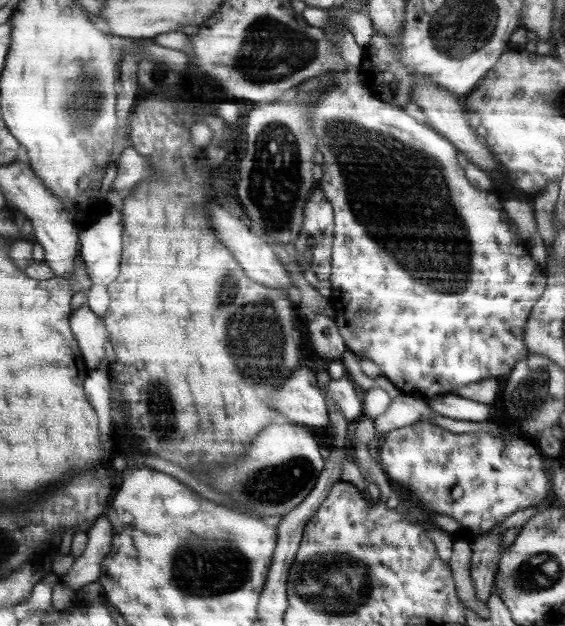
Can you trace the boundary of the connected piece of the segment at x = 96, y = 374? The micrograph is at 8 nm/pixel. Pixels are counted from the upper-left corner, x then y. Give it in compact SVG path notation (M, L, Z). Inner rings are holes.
M99 369L91 371L87 383L86 393L88 393L88 401L94 405L94 409L98 415L98 419L102 419L102 443L106 443L110 439L110 427L112 415L112 407L110 407L110 383L108 373Z

